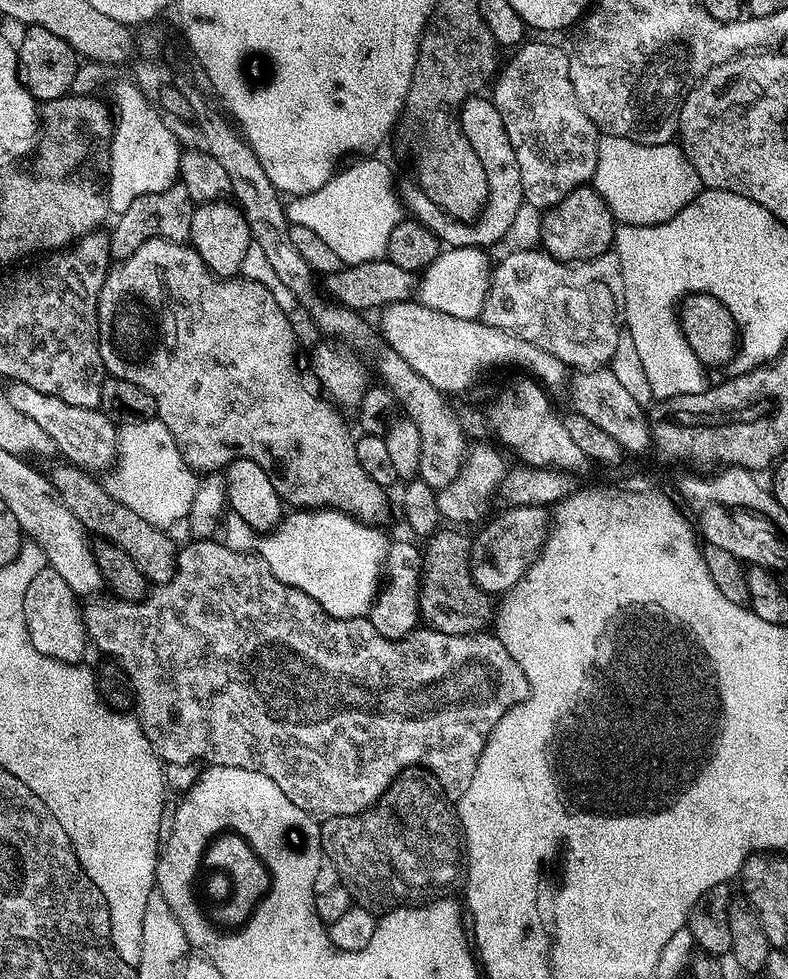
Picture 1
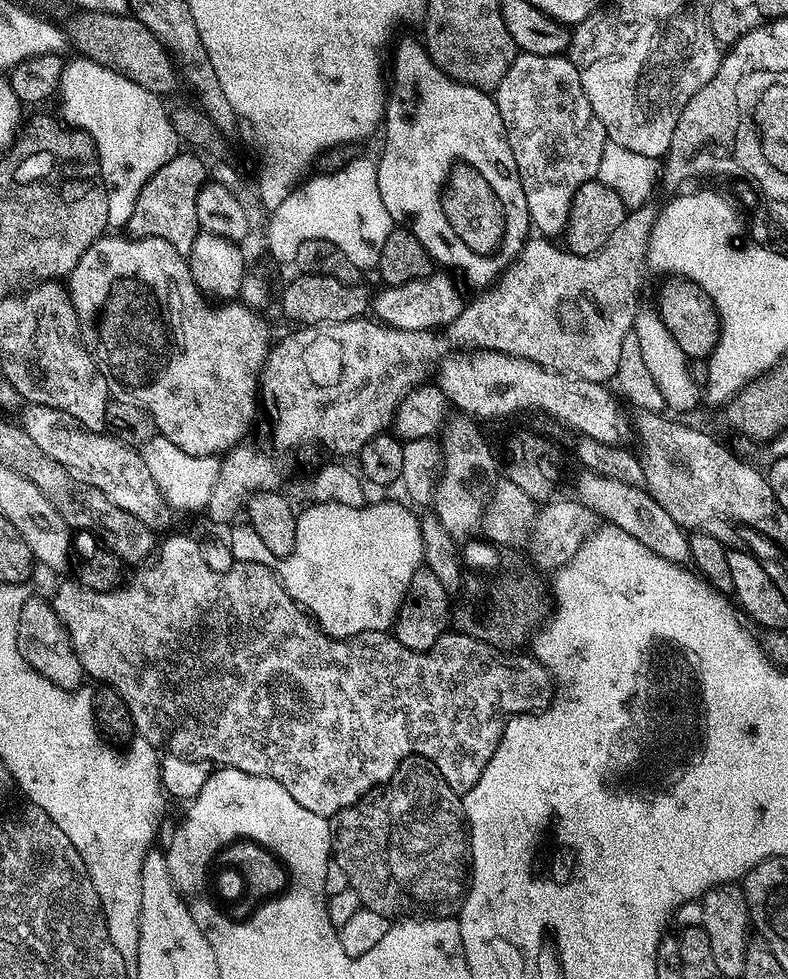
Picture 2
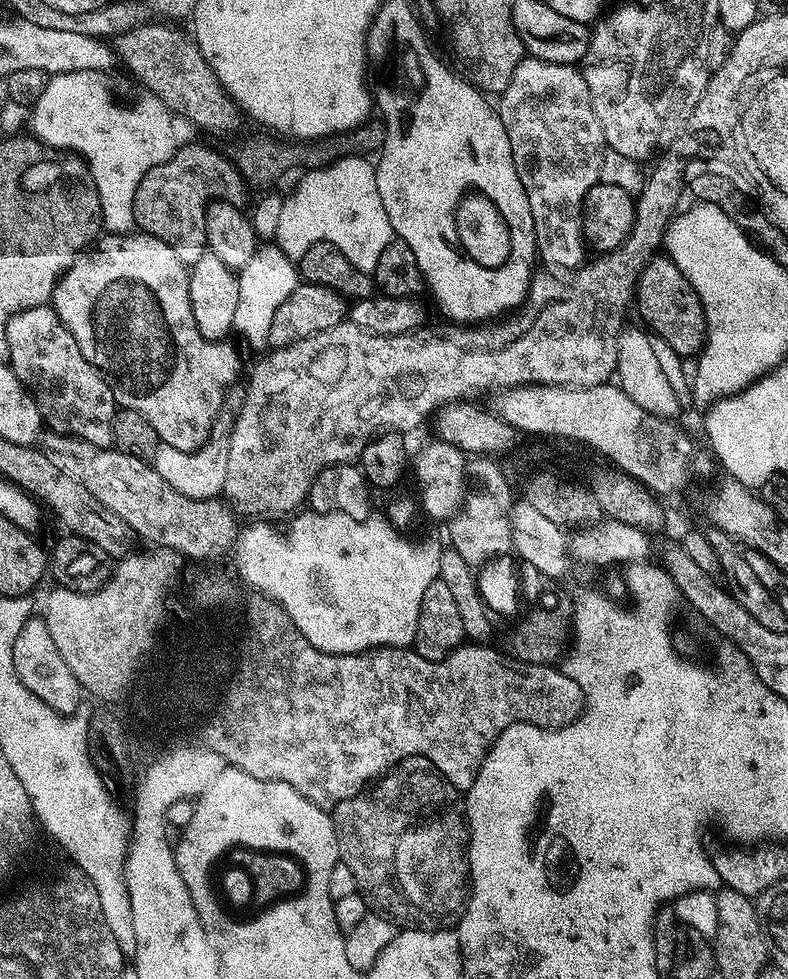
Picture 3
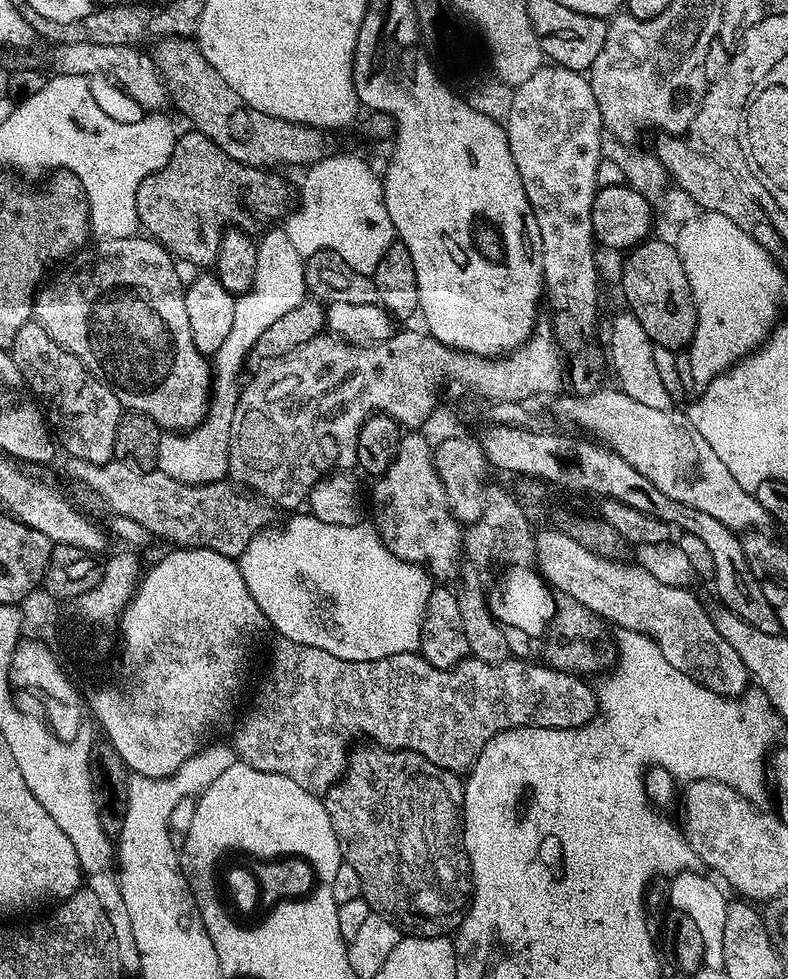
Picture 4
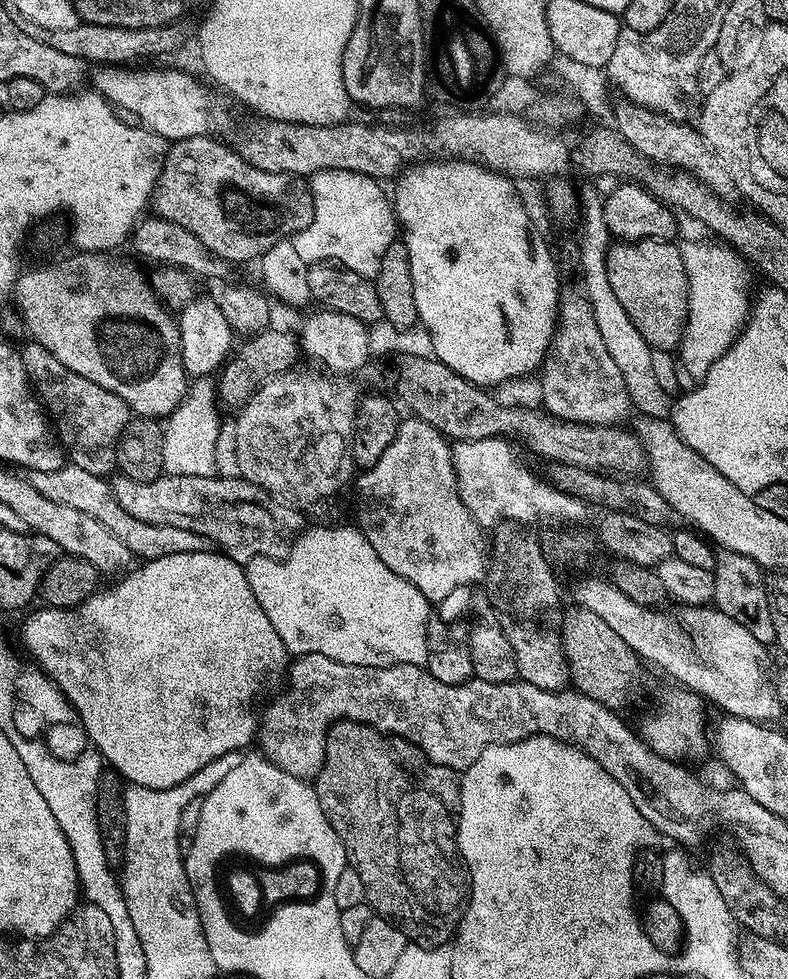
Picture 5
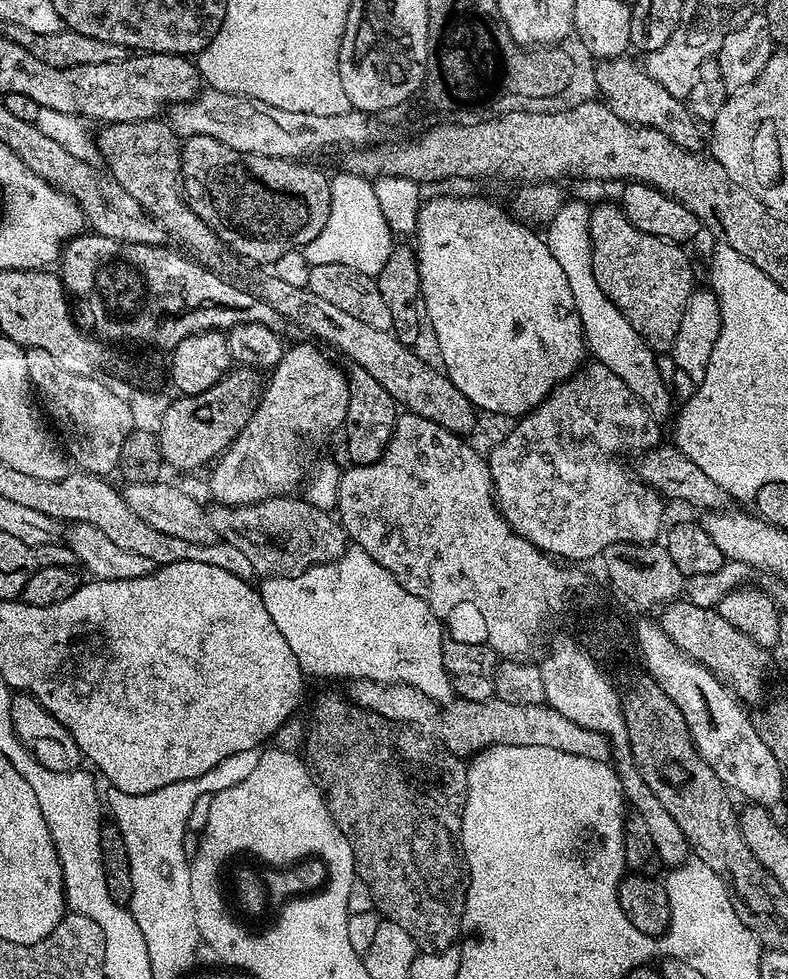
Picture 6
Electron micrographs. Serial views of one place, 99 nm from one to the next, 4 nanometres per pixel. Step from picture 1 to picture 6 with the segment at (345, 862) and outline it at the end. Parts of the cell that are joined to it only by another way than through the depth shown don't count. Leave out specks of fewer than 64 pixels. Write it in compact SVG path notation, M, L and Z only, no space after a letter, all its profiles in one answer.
M324 696L316 704L316 713L312 716L312 729L306 732L306 752L312 755L310 768L315 779L324 793L324 801L328 803L328 809L336 825L340 827L340 833L350 837L352 841L352 853L356 863L358 880L369 888L370 898L375 904L375 911L381 917L406 930L410 938L414 938L417 949L420 952L442 952L446 948L453 947L457 943L460 932L460 914L464 911L464 893L466 891L466 876L462 871L462 856L458 851L458 840L454 835L454 821L462 811L462 772L452 768L458 764L457 757L447 750L436 752L437 745L423 736L423 731L417 730L413 725L402 724L398 720L387 720L376 712L369 712L358 704L353 704L351 699L340 696Z

